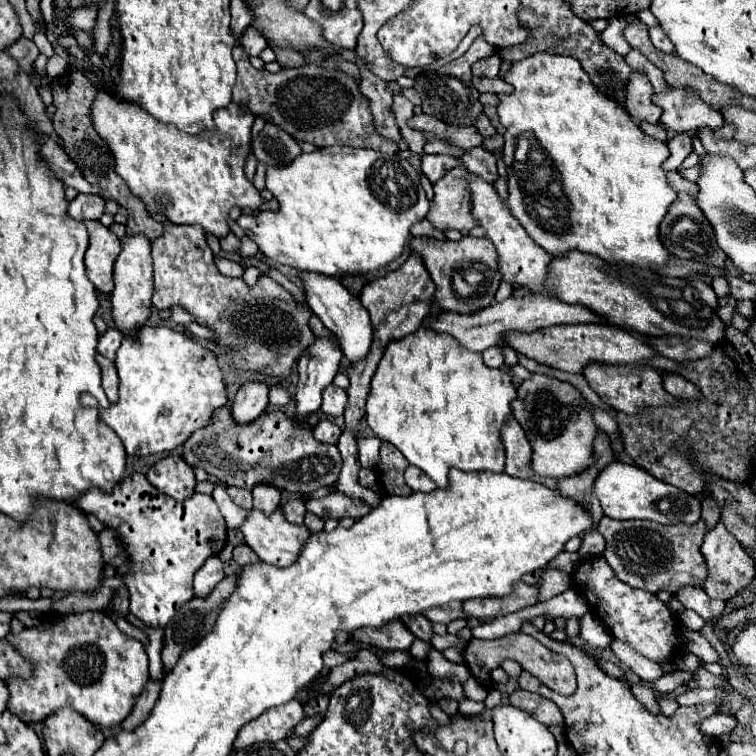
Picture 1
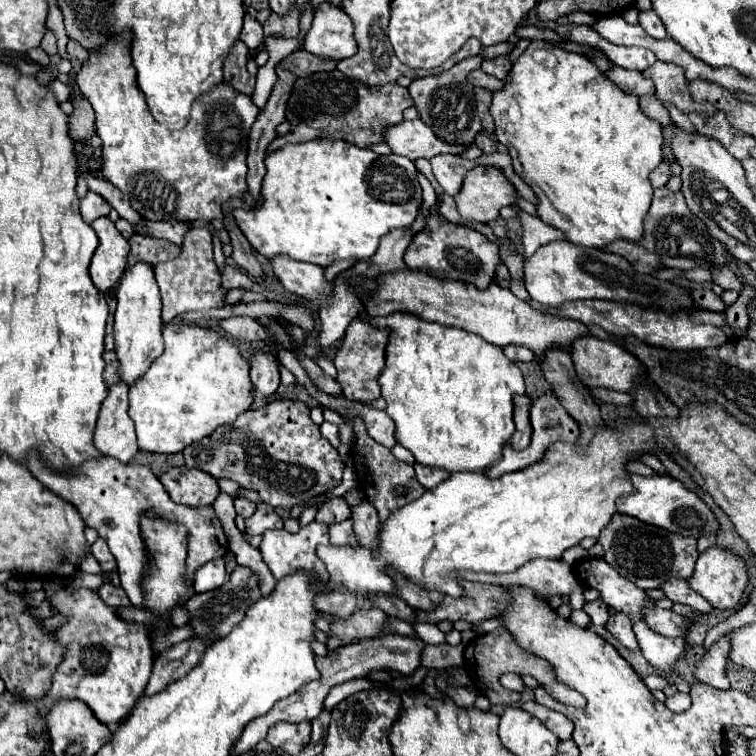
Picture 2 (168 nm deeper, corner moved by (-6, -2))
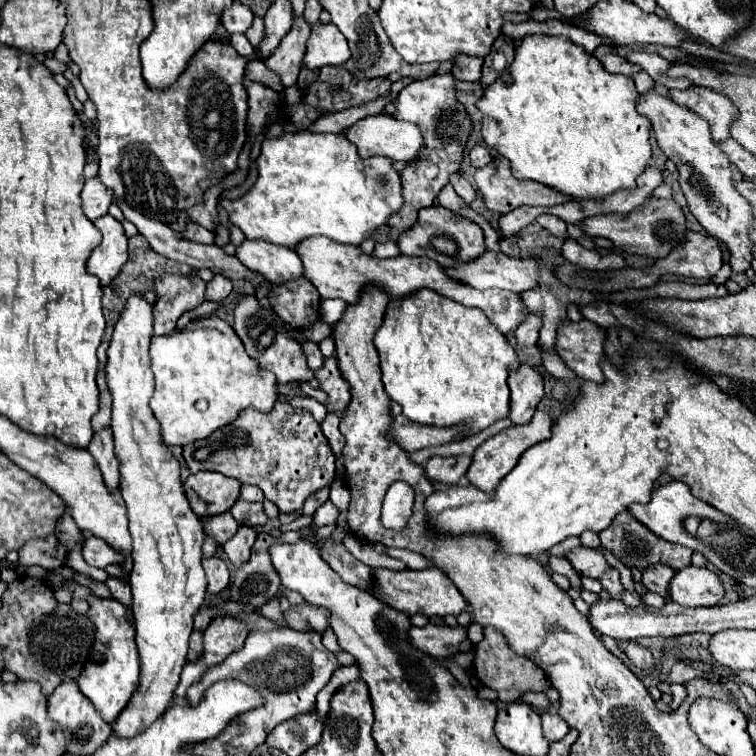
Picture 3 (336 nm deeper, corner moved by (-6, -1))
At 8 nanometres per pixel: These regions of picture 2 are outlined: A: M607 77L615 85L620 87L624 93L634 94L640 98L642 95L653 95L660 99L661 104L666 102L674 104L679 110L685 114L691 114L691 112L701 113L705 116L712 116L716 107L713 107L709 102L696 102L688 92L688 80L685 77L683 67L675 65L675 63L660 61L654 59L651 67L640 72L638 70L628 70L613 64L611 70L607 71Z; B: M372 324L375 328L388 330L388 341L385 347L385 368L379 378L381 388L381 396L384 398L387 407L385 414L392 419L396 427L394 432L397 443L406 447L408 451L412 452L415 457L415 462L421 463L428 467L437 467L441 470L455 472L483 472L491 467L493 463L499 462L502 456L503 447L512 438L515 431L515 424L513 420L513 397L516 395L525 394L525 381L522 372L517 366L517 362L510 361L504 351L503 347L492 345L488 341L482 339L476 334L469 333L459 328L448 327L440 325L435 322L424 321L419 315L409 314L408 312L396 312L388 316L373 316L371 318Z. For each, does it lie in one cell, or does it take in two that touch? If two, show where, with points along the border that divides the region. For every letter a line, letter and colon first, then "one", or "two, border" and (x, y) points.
A: two, border (642, 72), (643, 75), (651, 80), (655, 93)
B: one

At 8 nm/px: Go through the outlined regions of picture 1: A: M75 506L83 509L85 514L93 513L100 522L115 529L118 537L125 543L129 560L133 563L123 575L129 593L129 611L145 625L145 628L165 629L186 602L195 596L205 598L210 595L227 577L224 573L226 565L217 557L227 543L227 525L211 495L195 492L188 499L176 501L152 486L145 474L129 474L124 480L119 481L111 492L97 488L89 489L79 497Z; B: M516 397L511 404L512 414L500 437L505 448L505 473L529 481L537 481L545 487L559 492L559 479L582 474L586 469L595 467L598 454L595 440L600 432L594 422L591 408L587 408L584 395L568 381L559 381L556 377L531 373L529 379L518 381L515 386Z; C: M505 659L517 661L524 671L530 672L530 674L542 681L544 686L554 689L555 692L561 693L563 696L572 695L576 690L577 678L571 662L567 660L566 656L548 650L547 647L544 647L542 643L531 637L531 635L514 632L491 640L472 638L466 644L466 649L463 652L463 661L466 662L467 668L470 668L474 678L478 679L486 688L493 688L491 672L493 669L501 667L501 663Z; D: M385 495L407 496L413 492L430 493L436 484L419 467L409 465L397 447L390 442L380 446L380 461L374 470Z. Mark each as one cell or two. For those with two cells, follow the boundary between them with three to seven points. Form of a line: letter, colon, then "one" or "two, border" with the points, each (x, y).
A: two, border (216, 556), (210, 556), (193, 575), (192, 583), (195, 595)
B: two, border (514, 416), (531, 447), (530, 464), (533, 471), (542, 476), (555, 477), (558, 480)
C: one
D: two, border (409, 466), (404, 470), (403, 477), (404, 482), (413, 491)

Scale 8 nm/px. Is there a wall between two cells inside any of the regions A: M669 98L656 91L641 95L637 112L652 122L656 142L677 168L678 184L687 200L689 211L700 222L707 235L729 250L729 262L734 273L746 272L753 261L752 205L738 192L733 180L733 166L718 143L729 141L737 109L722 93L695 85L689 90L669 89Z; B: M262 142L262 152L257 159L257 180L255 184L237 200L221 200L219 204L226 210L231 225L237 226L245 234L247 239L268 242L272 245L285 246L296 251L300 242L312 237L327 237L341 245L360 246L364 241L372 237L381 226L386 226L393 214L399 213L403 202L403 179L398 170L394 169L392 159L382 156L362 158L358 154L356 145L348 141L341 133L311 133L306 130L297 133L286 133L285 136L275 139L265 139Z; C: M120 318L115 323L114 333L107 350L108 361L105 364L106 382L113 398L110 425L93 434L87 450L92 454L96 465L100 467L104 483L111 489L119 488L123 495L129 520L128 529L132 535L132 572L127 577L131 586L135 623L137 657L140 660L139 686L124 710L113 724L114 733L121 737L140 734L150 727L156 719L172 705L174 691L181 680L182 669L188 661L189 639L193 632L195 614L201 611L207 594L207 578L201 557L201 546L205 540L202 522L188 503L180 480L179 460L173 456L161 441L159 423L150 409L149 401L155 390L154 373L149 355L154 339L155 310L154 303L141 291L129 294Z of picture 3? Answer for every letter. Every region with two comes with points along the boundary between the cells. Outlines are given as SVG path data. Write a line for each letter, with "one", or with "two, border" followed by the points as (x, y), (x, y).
A: two, border (670, 99), (699, 115), (709, 125), (711, 137), (717, 143)
B: one
C: two, border (110, 425), (114, 439), (114, 452), (120, 462), (118, 487)

